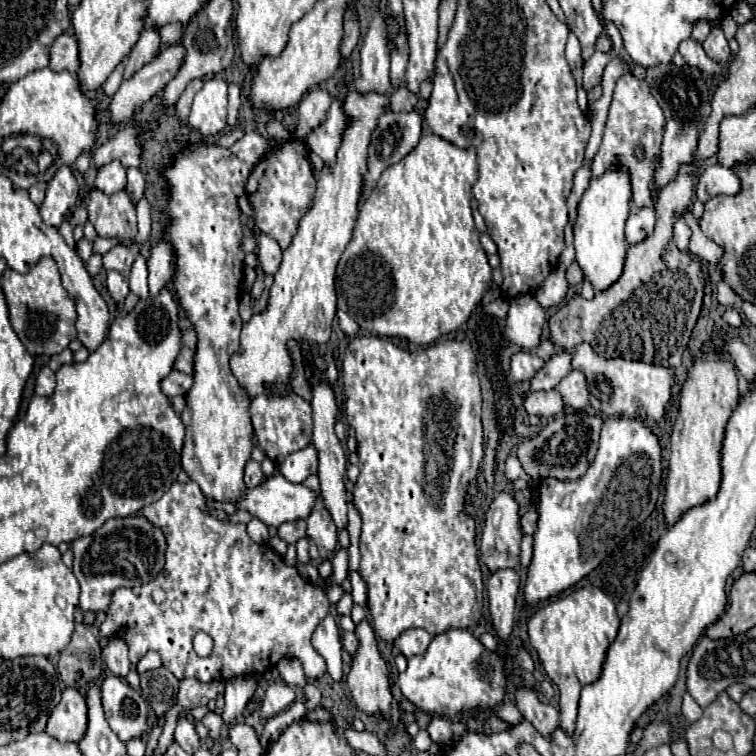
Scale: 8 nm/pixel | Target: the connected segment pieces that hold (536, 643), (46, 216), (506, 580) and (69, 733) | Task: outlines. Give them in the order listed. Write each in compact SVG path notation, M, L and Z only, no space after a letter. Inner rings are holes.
M596 586L576 588L574 592L554 602L548 602L528 620L530 644L538 652L538 658L546 674L560 688L562 728L570 736L574 734L574 726L576 726L580 690L600 676L606 650L616 638L618 628L620 628L620 618L616 614L616 606L612 598Z
M68 166L58 168L54 178L48 182L46 198L40 206L42 220L48 226L60 226L62 220L70 214L70 210L78 202L78 184Z
M512 568L496 570L488 578L490 614L494 620L494 628L502 640L506 640L512 632L518 588L520 588L520 576Z
M66 688L62 692L62 700L52 710L48 718L46 732L56 736L60 742L76 742L84 736L84 728L88 722L84 696L76 688Z

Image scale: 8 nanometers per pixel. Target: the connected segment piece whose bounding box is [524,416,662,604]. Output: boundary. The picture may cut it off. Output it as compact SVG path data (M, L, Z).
M610 416L604 420L600 434L600 448L596 460L588 472L574 480L562 482L556 478L546 478L538 488L538 530L534 534L534 558L528 570L524 598L528 604L556 596L558 592L574 586L586 574L590 574L610 552L612 548L640 526L654 510L658 500L658 488L662 480L662 448L658 436L646 422L634 418Z

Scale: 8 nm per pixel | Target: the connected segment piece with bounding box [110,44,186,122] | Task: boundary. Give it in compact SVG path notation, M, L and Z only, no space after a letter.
M172 44L164 48L152 64L140 68L130 80L124 80L120 90L110 102L112 122L122 122L132 116L132 112L158 94L180 70L186 50L182 44Z

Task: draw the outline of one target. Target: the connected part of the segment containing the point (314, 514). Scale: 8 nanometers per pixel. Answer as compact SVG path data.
M322 502L308 516L308 536L316 542L320 554L334 554L338 548L336 524Z

